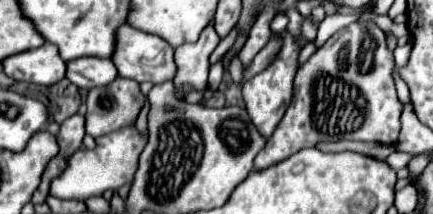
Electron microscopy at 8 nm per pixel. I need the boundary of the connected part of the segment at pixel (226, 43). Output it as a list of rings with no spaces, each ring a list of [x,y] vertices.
[[[234,27],[231,32],[220,41],[215,51],[210,55],[210,65],[215,64],[233,45],[234,41],[238,36],[238,32]]]

